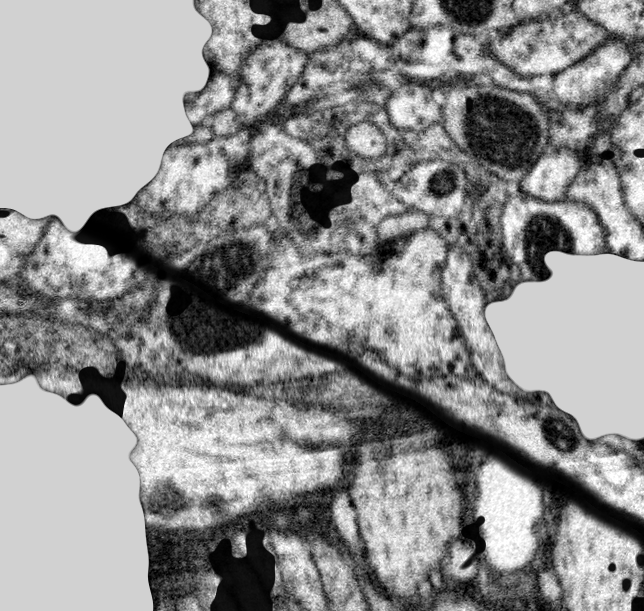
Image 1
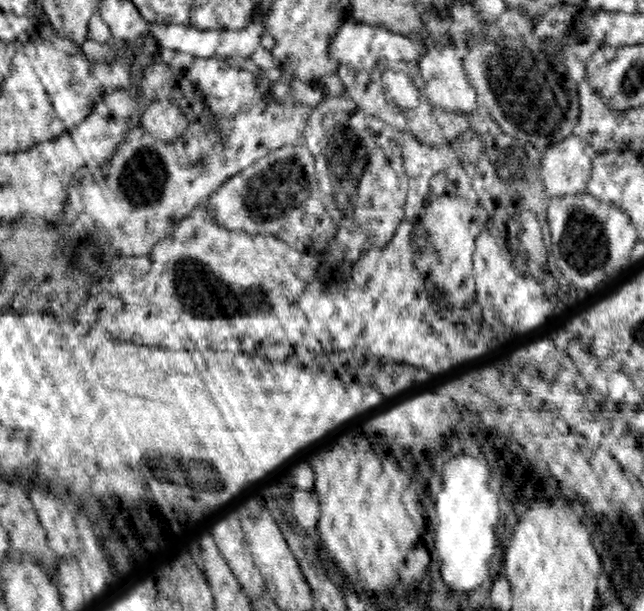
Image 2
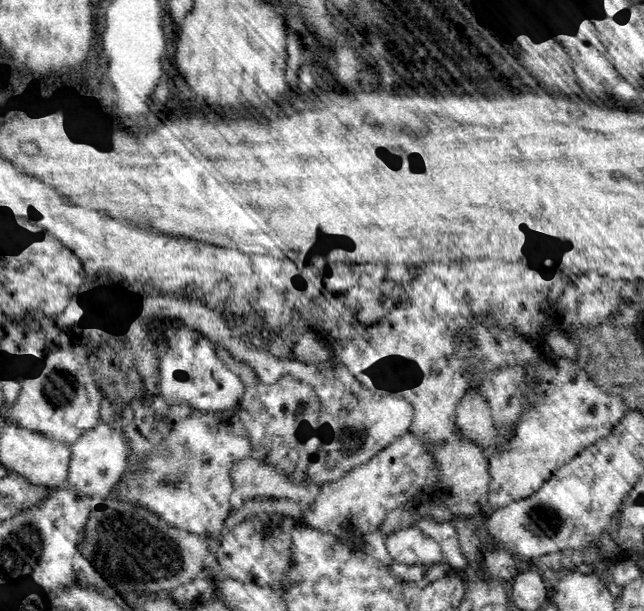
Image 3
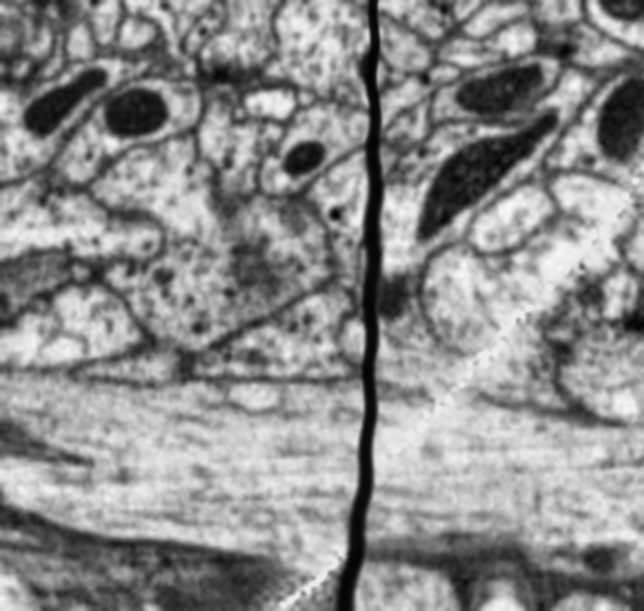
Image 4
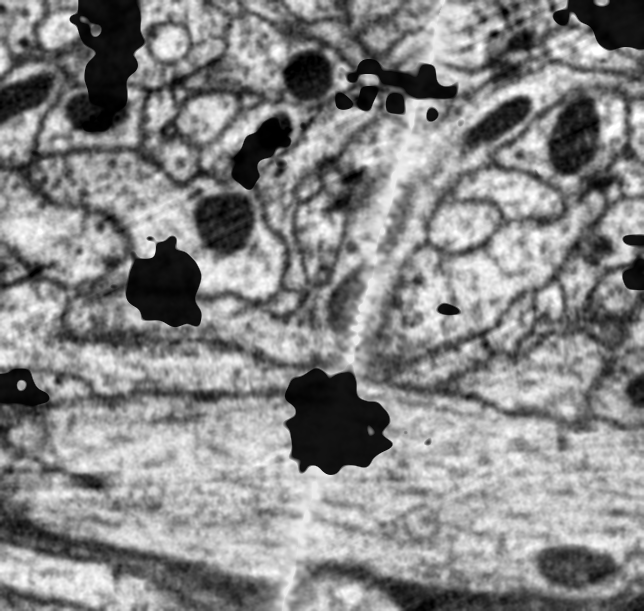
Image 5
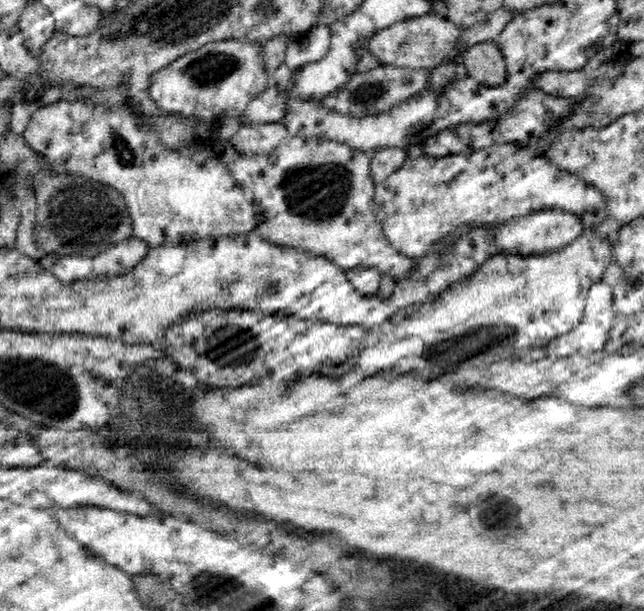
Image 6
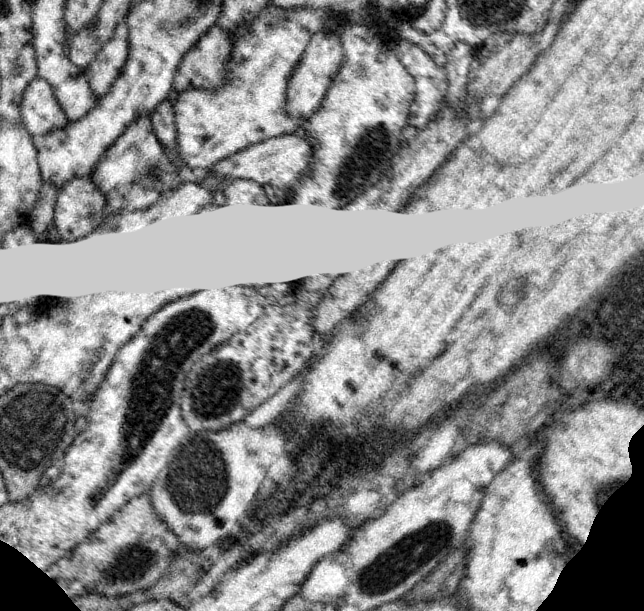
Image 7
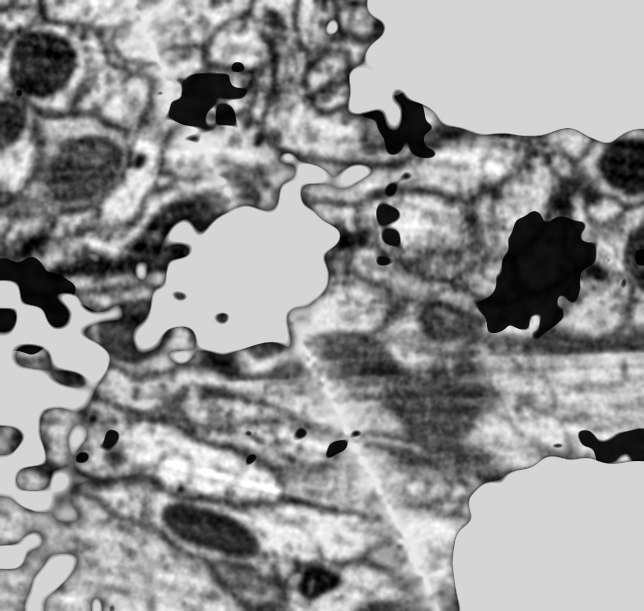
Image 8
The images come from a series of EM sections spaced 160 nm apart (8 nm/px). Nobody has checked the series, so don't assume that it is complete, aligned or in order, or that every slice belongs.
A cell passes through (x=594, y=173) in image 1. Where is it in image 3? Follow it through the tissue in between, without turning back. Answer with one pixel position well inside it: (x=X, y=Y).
(x=42, y=461)

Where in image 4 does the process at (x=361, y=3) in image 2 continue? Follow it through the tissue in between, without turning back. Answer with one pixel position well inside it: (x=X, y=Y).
(x=403, y=50)

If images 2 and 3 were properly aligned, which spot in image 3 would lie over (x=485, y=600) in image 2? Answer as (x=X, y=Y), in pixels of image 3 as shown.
(x=114, y=8)

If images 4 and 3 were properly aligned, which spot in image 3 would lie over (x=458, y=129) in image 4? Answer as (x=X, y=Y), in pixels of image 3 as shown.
(x=181, y=519)

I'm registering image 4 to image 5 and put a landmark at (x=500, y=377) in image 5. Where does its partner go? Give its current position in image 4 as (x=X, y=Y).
(x=557, y=371)

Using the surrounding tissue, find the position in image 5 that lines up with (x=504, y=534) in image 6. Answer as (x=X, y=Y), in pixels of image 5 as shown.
(x=436, y=538)

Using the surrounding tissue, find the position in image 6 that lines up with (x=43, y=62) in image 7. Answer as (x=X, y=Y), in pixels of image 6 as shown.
(x=349, y=36)

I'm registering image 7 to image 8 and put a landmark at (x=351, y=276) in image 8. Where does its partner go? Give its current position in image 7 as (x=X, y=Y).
(x=318, y=289)

